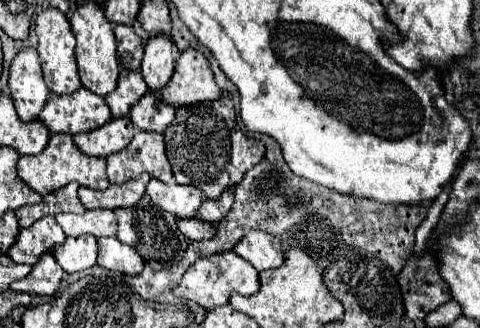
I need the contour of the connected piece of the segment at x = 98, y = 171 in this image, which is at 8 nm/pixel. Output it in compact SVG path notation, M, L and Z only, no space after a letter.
M53 134L49 138L47 148L41 154L21 156L19 164L17 164L17 174L31 190L35 190L43 196L67 186L69 182L77 182L77 184L93 188L93 190L105 190L109 186L109 180L105 174L105 158L91 158L91 156L83 154L75 146L73 136L69 136L69 134Z

